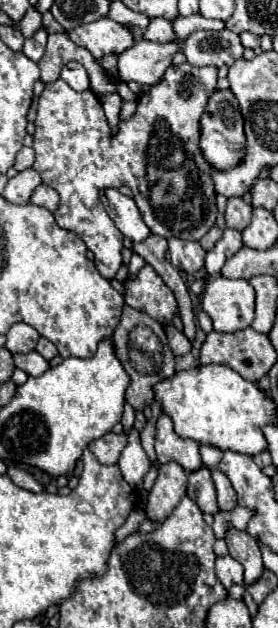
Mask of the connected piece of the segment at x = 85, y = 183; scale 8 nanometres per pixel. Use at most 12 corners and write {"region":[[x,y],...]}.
{"region":[[170,66],[110,130],[64,80],[38,102],[34,170],[104,278],[130,186],[152,234],[218,216],[200,118],[216,68]]}

